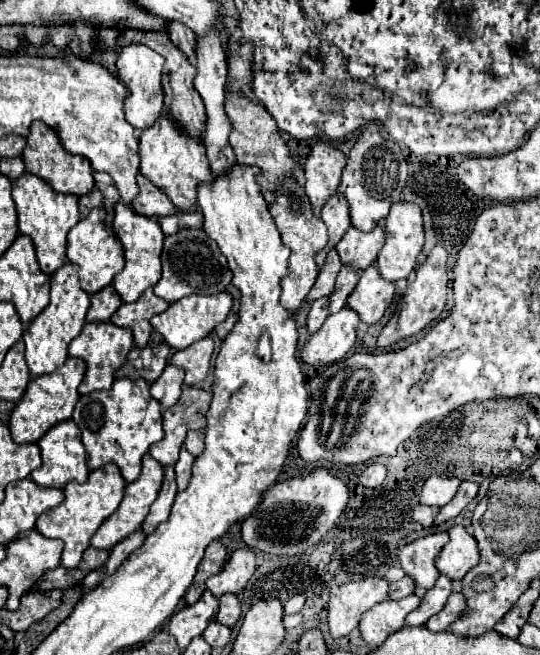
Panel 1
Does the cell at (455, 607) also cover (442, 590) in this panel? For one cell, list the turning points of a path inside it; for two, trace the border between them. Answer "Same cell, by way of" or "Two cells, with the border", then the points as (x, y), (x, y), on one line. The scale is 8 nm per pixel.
Two cells, with the border (425, 626), (426, 621), (429, 621), (434, 615), (442, 611), (456, 588)

